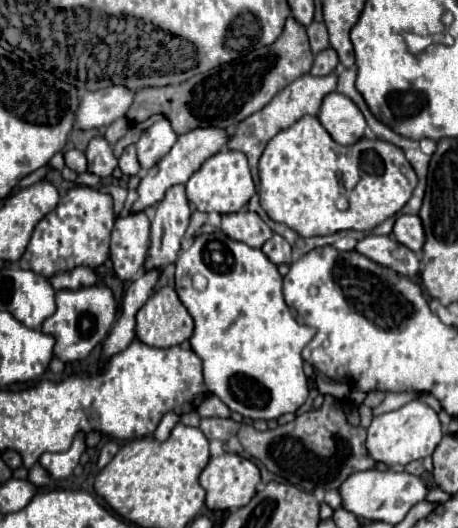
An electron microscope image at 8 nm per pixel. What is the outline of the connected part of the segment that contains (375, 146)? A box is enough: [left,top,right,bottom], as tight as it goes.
[259,115,417,237]

